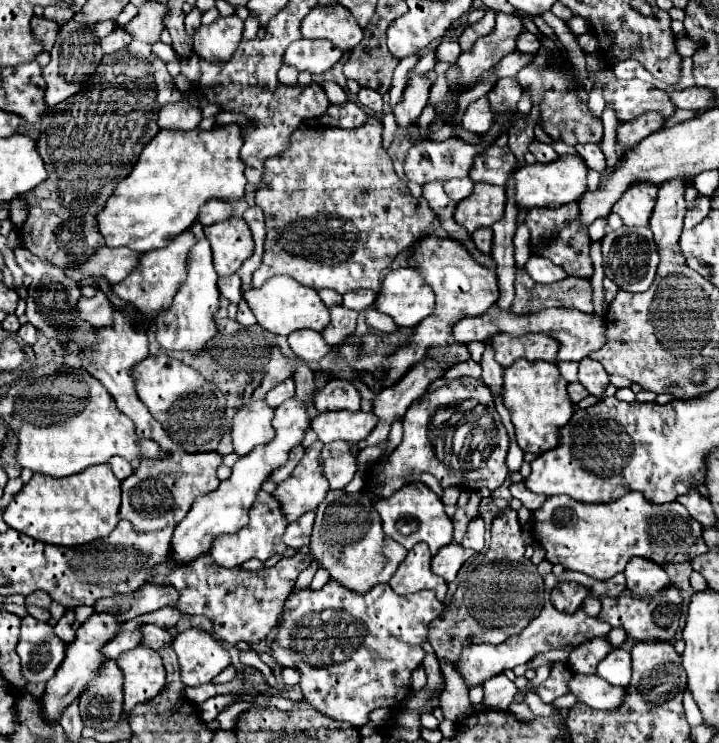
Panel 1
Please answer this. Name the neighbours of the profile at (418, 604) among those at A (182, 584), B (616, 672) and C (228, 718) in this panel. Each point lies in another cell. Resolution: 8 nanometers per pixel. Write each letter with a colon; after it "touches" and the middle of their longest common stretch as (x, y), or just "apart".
A: touches (283, 604)
B: apart
C: apart

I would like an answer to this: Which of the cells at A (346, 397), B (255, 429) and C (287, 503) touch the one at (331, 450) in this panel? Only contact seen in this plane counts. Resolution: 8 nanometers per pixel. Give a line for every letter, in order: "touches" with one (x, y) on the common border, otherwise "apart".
A: apart
B: apart
C: touches (321, 468)

